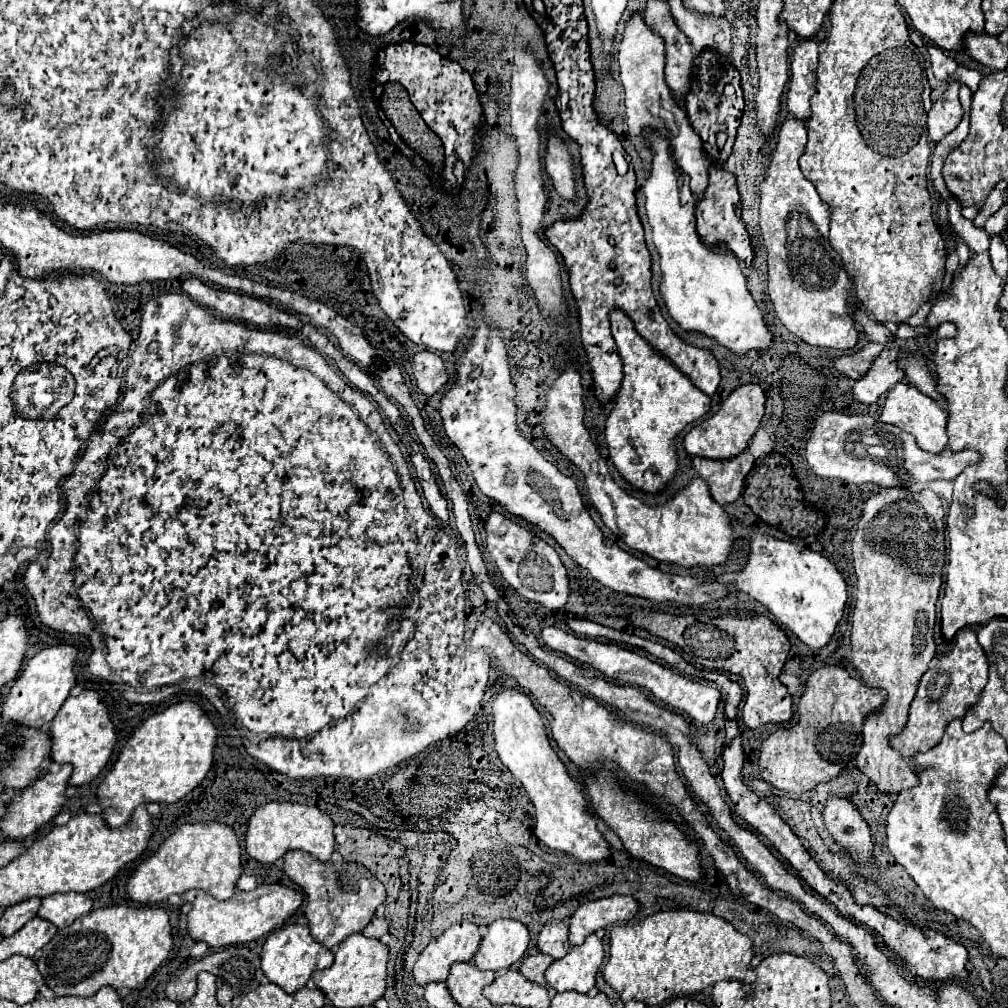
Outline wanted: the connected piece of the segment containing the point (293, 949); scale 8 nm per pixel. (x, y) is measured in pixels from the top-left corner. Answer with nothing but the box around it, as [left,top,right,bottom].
[261,923,335,993]

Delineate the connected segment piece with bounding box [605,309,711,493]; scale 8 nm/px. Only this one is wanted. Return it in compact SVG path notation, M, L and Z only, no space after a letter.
M611 311L611 331L623 361L623 381L605 425L609 457L629 483L647 493L655 493L661 491L677 471L675 435L691 421L705 415L711 401L673 365L671 359L655 351L635 331L635 325L625 311Z

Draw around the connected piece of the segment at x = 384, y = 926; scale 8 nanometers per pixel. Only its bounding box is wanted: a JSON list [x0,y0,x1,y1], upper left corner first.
[361,917,389,939]

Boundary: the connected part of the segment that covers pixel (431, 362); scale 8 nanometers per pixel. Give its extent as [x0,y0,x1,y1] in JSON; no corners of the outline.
[413,351,449,395]

